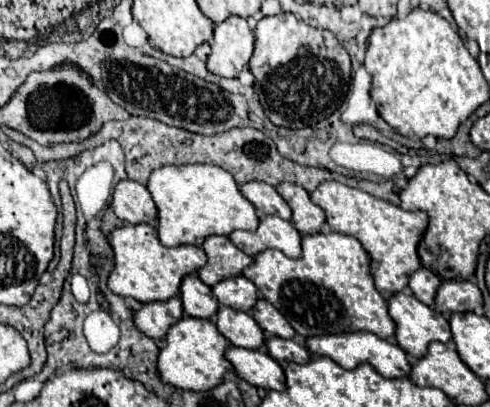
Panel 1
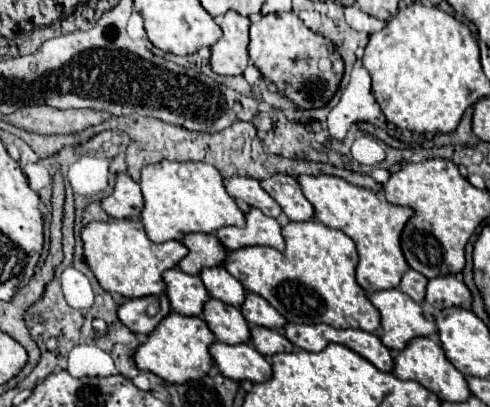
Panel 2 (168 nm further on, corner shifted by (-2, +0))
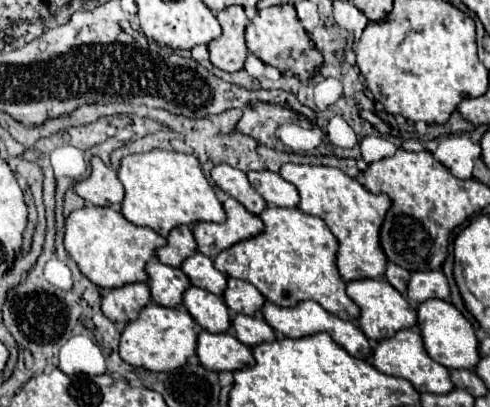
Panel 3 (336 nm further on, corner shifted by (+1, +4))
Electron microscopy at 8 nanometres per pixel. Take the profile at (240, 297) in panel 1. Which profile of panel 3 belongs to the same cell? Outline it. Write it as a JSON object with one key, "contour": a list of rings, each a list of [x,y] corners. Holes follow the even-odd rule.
{"contour":[[[196,252],[194,256],[186,258],[182,264],[184,274],[190,278],[192,286],[204,288],[216,296],[224,294],[224,284],[228,284],[228,278],[214,268],[212,260],[200,252]]]}

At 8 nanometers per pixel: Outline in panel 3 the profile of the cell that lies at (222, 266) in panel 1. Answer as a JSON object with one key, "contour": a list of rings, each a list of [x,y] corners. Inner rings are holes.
{"contour":[[[178,226],[174,228],[170,234],[168,234],[168,244],[164,248],[158,248],[156,250],[156,256],[162,264],[168,264],[168,266],[174,266],[174,268],[180,268],[182,262],[196,254],[196,240],[192,236],[192,230],[190,226]]]}

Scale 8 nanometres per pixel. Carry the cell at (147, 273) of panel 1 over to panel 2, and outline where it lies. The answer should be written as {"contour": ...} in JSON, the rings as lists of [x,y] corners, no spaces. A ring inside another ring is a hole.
{"contour":[[[107,220],[107,222],[89,222],[81,230],[83,256],[97,282],[107,292],[117,292],[123,298],[135,296],[155,296],[165,292],[161,274],[169,268],[175,268],[177,262],[187,254],[187,248],[181,242],[163,242],[155,244],[143,232],[139,220]]]}

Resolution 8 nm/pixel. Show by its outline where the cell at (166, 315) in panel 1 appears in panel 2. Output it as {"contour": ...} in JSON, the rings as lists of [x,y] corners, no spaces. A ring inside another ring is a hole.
{"contour":[[[165,294],[159,296],[143,296],[143,298],[133,298],[125,300],[117,308],[117,318],[131,330],[131,332],[141,332],[149,334],[163,316],[171,312],[169,300]]]}

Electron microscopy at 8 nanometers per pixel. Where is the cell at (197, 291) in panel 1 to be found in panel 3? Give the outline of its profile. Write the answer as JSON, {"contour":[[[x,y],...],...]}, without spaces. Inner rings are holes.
{"contour":[[[152,260],[146,264],[146,272],[150,276],[150,294],[156,304],[168,308],[182,304],[184,292],[190,288],[190,280],[180,268],[166,266],[160,260]]]}

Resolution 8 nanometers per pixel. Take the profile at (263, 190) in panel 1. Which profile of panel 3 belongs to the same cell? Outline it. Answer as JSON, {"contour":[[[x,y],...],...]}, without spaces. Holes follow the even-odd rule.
{"contour":[[[220,164],[212,170],[210,174],[212,182],[224,190],[226,194],[230,194],[232,198],[236,198],[240,204],[244,204],[250,212],[260,214],[266,208],[266,200],[252,188],[252,184],[248,182],[246,172],[232,168],[228,164]]]}

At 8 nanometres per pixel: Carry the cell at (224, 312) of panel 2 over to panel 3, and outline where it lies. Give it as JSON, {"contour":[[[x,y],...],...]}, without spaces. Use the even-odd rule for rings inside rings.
{"contour":[[[190,286],[184,294],[184,302],[186,310],[190,312],[190,316],[208,332],[212,334],[220,334],[220,332],[228,332],[232,326],[232,318],[230,318],[230,310],[224,304],[224,300],[216,294],[210,294],[202,288]]]}

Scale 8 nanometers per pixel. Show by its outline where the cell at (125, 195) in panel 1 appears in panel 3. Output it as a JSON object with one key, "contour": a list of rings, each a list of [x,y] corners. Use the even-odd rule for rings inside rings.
{"contour":[[[92,158],[92,174],[74,186],[76,194],[94,206],[118,208],[124,200],[124,186],[120,184],[116,170],[106,166],[100,158]]]}

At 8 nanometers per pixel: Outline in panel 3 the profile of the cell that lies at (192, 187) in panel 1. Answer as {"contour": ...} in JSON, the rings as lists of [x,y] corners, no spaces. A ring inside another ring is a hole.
{"contour":[[[152,150],[148,154],[130,154],[122,158],[118,178],[124,184],[126,196],[122,202],[122,214],[136,226],[148,226],[160,236],[182,224],[196,222],[224,222],[226,212],[216,196],[214,186],[204,176],[200,162],[190,154]]]}

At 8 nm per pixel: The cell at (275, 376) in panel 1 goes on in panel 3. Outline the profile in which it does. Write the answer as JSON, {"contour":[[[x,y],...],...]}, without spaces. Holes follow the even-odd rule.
{"contour":[[[202,330],[198,334],[196,354],[202,366],[212,372],[234,372],[240,368],[252,368],[252,364],[256,364],[256,360],[252,360],[252,350],[246,344],[240,344],[240,340],[228,332],[210,334]]]}

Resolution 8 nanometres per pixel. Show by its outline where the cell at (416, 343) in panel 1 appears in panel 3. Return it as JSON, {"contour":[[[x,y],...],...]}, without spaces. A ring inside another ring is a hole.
{"contour":[[[384,278],[348,282],[346,292],[360,306],[360,312],[362,312],[360,328],[372,342],[392,338],[396,332],[416,326],[416,308],[412,308],[408,304],[408,300],[404,300],[404,296],[400,292],[396,292],[396,288],[392,288],[392,284],[388,284]]]}

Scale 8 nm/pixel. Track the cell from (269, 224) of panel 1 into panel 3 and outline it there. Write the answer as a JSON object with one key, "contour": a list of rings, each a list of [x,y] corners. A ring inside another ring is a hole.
{"contour":[[[226,198],[224,200],[226,210],[226,222],[214,224],[214,222],[198,222],[194,226],[194,238],[198,242],[198,252],[216,258],[222,250],[230,248],[236,242],[248,240],[264,232],[264,222],[260,216],[248,212],[238,200]]]}

